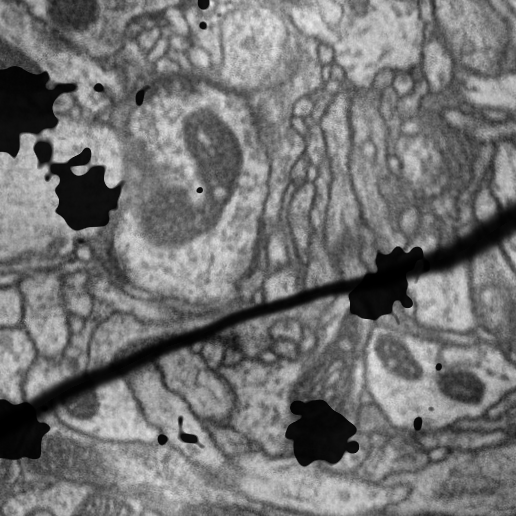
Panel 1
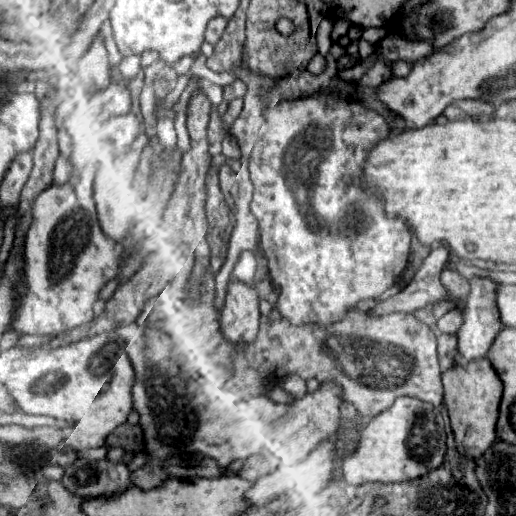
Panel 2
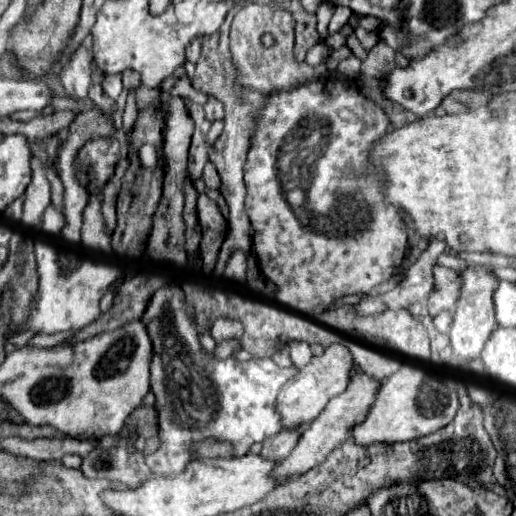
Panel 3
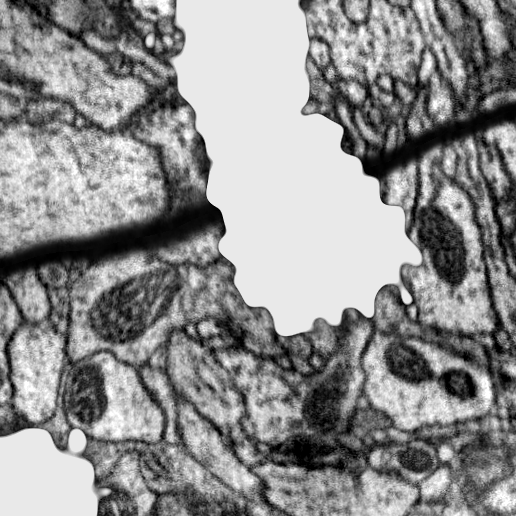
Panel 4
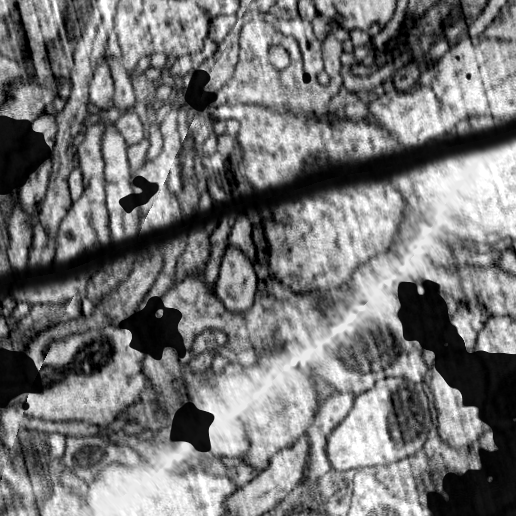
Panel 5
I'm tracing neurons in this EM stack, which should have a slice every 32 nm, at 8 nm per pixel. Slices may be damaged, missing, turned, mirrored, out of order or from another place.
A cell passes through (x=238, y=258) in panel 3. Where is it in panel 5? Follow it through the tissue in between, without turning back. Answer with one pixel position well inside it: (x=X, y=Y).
(x=241, y=229)

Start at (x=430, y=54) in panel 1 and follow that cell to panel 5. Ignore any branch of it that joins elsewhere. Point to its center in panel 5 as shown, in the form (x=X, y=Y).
(x=101, y=88)

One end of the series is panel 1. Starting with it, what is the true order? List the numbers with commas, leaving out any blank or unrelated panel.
1, 3, 2, 4, 5

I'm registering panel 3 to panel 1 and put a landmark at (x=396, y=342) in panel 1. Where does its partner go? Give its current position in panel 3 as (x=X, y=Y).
(x=118, y=340)

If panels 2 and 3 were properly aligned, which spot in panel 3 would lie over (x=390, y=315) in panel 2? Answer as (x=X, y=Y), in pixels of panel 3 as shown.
(x=386, y=309)

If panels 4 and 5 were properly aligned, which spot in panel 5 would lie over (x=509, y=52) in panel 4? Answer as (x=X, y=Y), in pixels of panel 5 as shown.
(x=31, y=34)

